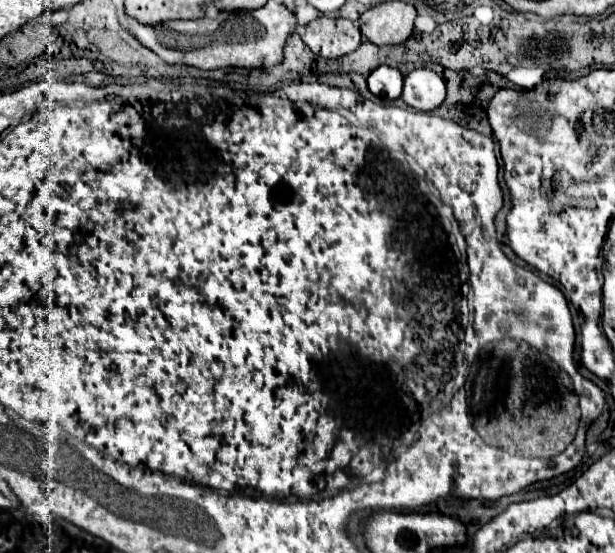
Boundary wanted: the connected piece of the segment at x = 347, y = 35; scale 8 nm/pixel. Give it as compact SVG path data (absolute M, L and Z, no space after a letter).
M321 17L303 29L301 39L315 55L321 55L327 59L337 59L337 57L349 55L359 49L361 31L349 19Z

